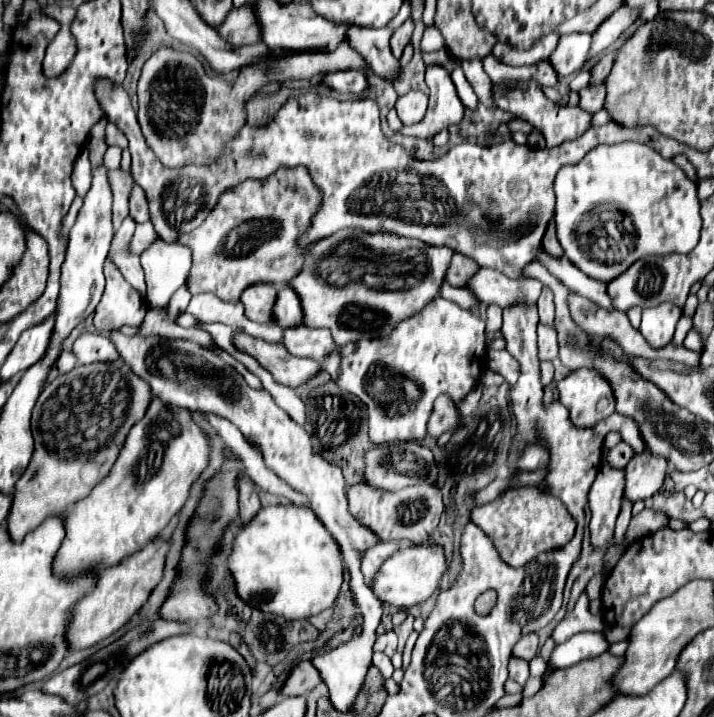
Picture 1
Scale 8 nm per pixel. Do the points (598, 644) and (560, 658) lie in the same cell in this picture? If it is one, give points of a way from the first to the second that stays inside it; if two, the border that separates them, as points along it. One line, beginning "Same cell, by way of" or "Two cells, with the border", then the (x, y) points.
Same cell, by way of (573, 647)

